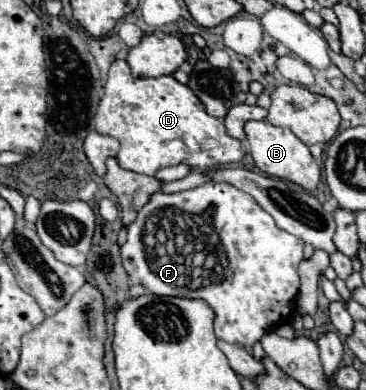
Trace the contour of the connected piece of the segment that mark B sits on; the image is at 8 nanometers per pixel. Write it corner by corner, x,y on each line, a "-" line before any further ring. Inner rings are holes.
249,120
249,122
245,122
245,134
247,134
249,150
251,150
255,164
267,176
277,176
277,178
295,182
305,190
315,190
319,186
319,182
321,182
319,164
311,156
309,148
289,128
279,128
279,126
265,122
265,120
261,120
261,122

